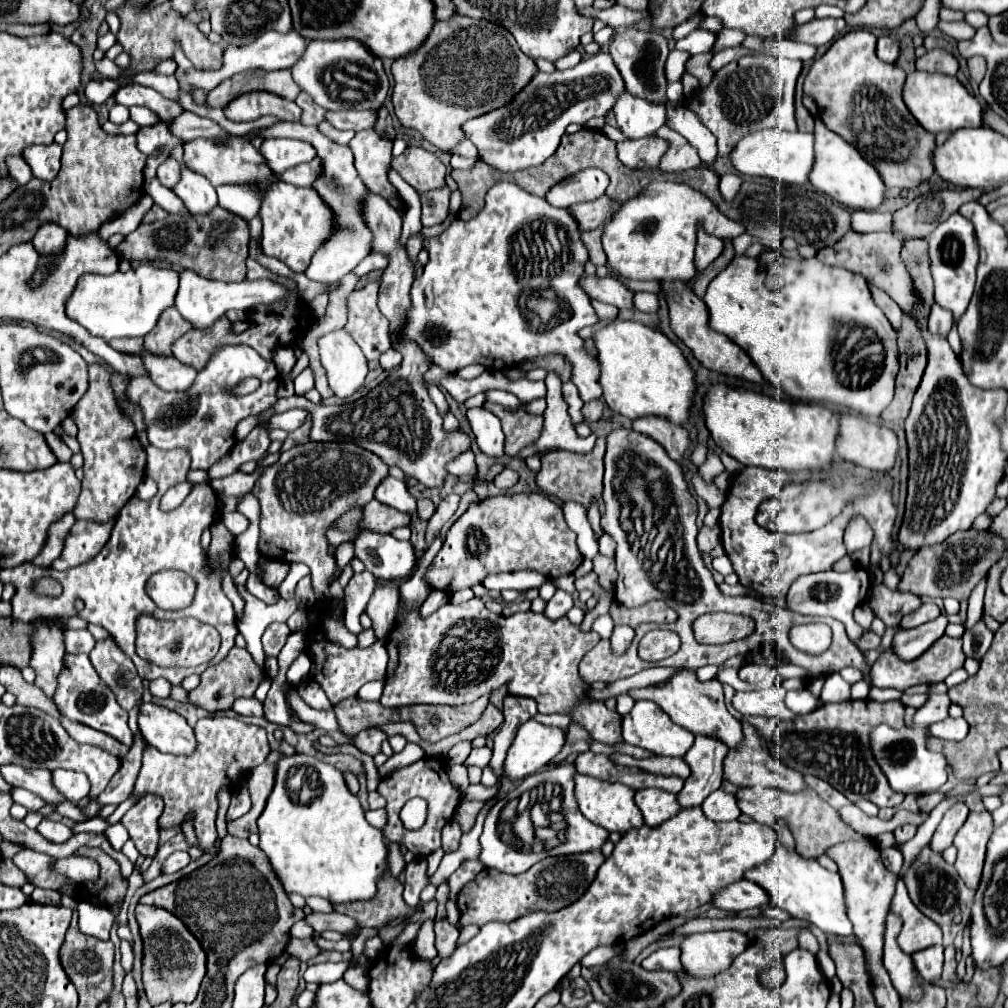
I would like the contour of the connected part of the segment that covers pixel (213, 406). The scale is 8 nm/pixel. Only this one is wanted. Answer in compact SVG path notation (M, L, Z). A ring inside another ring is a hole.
M242 344L218 346L210 356L210 362L198 370L194 386L184 392L164 392L154 390L150 378L130 378L126 388L126 398L140 406L144 414L148 442L160 450L188 448L192 456L194 470L208 470L214 462L226 456L234 446L236 424L252 414L260 414L276 402L276 390L280 386L280 374L274 362L260 358L260 354ZM242 378L260 378L260 388L254 394L234 396L228 392Z

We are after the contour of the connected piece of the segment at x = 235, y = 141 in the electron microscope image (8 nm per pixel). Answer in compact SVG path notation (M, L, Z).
M230 136L230 142L214 142L208 138L198 138L192 142L184 144L184 164L206 176L214 186L222 186L222 184L266 184L272 178L270 168L264 164L264 158L260 156L260 152L250 144L250 142L242 142L242 138L238 136Z

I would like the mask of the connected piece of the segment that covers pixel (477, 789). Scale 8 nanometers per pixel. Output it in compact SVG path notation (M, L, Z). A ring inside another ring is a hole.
M474 784L464 790L464 800L488 800L490 796L496 796L498 790L500 790L500 784L496 784L492 788L484 788L482 784Z

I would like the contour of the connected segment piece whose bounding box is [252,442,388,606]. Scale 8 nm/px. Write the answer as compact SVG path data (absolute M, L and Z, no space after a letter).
M306 442L298 444L286 452L282 452L280 460L264 470L264 474L254 484L254 496L262 504L262 520L260 520L260 542L258 550L262 556L280 560L280 562L304 562L312 570L312 584L316 592L316 604L324 604L332 600L330 594L330 576L334 574L336 560L328 554L326 542L326 526L330 526L344 512L354 506L364 506L374 498L374 490L388 476L388 466L372 452L352 444L352 442Z

